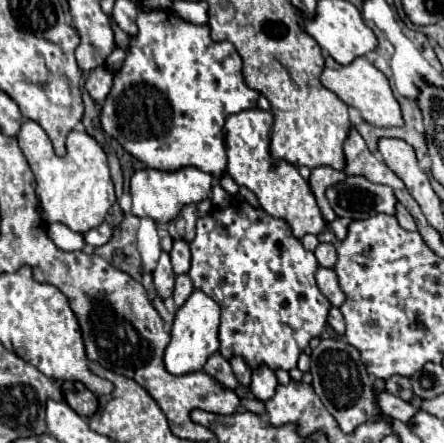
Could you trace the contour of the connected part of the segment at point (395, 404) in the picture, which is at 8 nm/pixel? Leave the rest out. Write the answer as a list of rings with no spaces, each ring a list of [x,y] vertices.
[[[386,391],[376,393],[376,403],[378,403],[382,413],[386,413],[386,415],[390,415],[394,419],[400,419],[404,423],[408,423],[408,419],[418,411],[414,405],[410,405],[410,403],[402,401],[396,395],[390,395]]]

